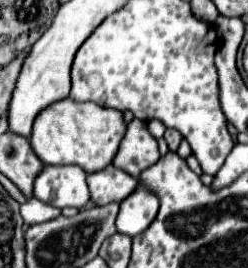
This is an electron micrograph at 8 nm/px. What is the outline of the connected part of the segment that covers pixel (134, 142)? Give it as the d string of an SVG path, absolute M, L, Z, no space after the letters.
M133 119L127 127L127 133L121 141L117 155L113 157L113 165L137 179L141 171L157 163L157 159L159 159L157 139L149 135L145 121Z

